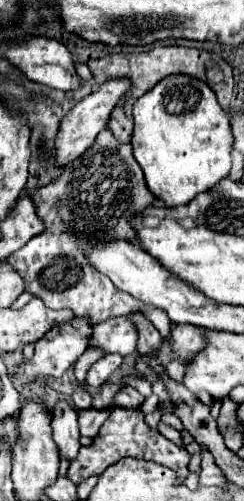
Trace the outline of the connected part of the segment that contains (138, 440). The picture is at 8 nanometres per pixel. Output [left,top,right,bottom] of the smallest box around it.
[68,383,190,485]

